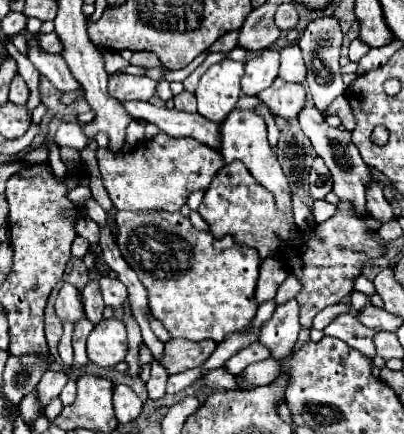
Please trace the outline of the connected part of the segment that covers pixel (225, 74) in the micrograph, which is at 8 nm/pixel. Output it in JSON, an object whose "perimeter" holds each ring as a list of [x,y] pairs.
{"perimeter":[[[222,60],[212,64],[200,78],[196,98],[198,114],[212,122],[222,122],[236,106],[242,90],[240,80],[244,74],[244,64],[234,60]]]}

